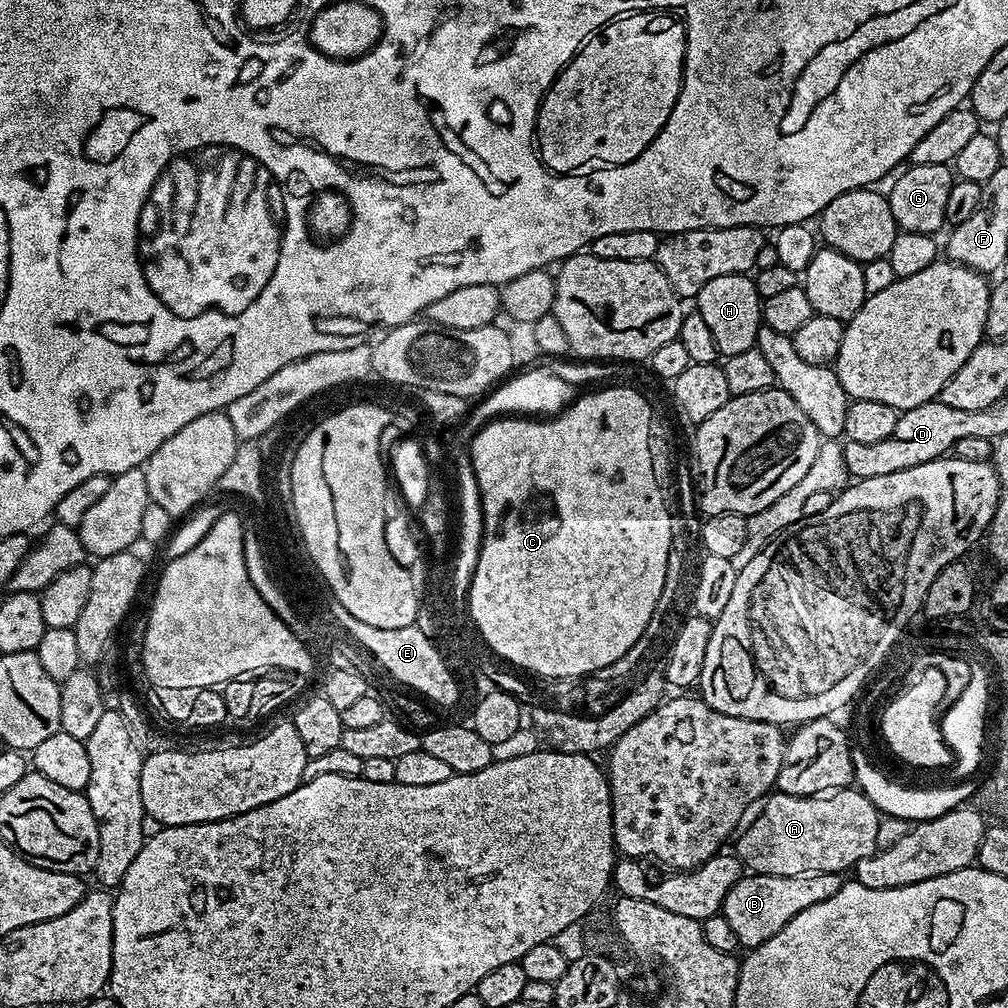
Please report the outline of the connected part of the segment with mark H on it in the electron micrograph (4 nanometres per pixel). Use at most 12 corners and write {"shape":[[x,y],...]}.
{"shape":[[751,275],[706,282],[694,308],[721,357],[755,348],[762,301]]}

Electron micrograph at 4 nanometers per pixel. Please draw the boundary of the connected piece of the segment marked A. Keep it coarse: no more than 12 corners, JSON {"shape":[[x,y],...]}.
{"shape":[[855,787],[776,790],[734,840],[762,876],[844,874],[878,851]]}

